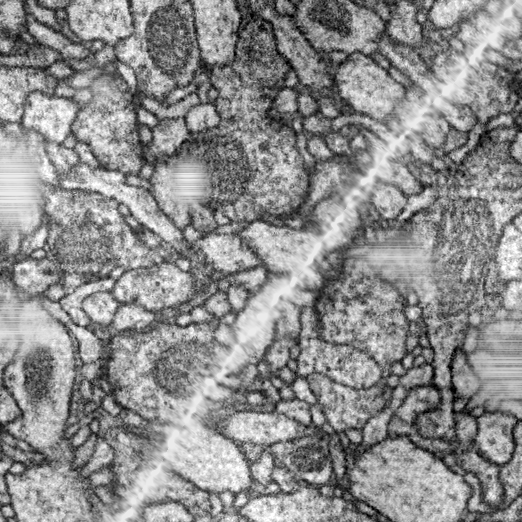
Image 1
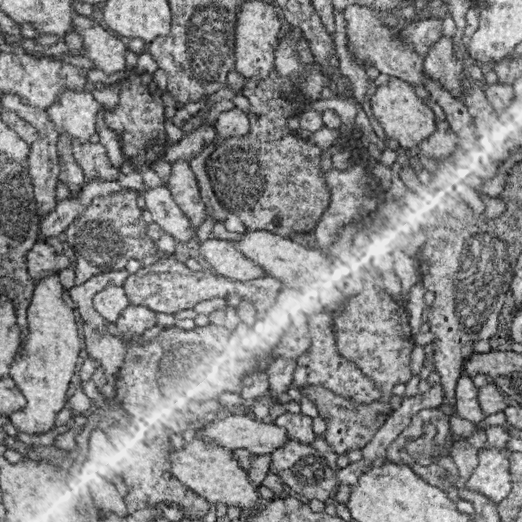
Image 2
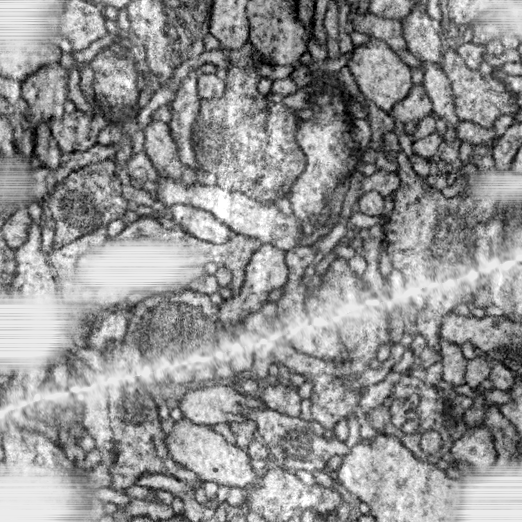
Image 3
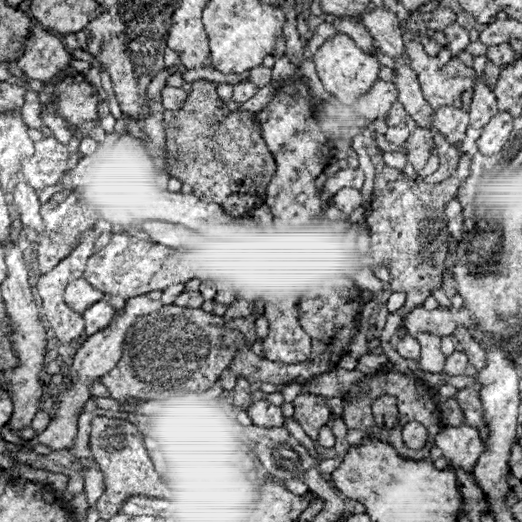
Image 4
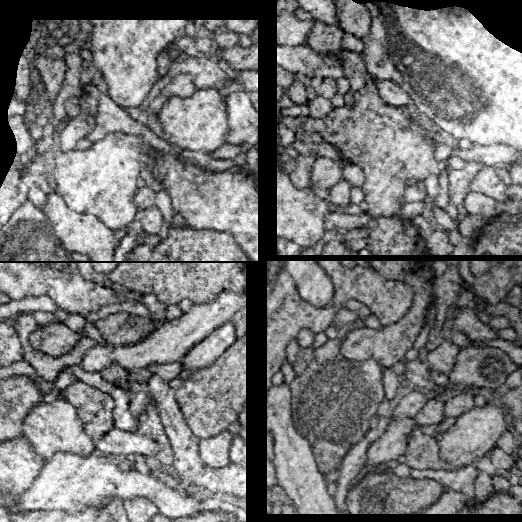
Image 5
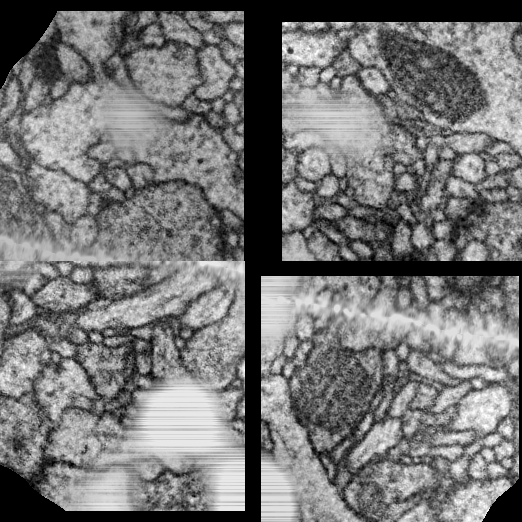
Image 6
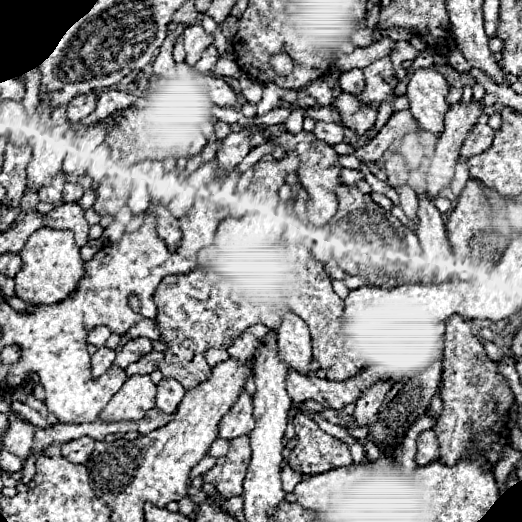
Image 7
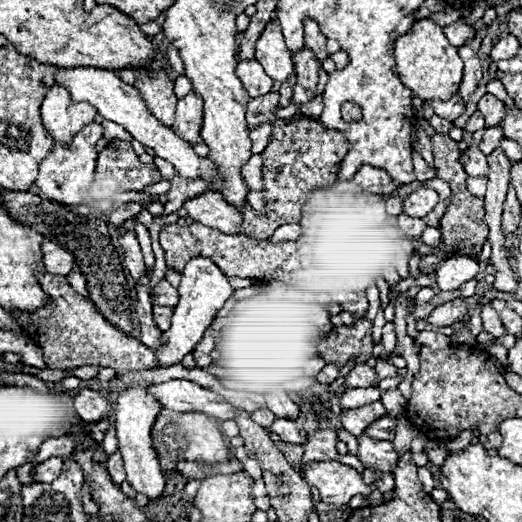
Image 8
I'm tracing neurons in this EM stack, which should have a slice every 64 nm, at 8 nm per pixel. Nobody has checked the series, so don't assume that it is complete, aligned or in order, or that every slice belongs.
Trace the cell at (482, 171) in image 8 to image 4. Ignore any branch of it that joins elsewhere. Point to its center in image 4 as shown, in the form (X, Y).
(398, 162)

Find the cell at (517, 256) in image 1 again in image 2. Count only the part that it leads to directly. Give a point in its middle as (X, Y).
(521, 285)

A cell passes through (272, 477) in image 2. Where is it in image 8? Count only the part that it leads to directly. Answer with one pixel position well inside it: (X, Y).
(287, 431)

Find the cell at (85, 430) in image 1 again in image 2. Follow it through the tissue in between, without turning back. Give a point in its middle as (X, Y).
(67, 442)

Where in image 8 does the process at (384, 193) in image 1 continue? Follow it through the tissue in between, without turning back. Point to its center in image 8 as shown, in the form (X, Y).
(421, 203)

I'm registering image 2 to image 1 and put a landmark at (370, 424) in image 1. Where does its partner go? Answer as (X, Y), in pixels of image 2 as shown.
(370, 444)

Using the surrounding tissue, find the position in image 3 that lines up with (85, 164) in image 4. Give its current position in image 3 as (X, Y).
(115, 139)

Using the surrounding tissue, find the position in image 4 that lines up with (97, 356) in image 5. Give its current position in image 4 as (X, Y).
(92, 145)

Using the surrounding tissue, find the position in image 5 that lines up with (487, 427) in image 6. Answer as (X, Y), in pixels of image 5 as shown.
(488, 439)

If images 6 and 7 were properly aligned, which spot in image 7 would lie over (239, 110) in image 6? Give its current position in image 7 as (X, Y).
(110, 211)

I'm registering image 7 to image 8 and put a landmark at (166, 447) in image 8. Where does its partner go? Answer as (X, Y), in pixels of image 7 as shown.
(495, 246)

